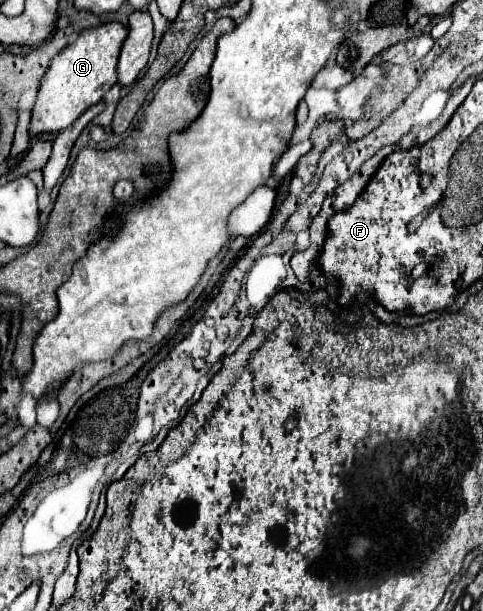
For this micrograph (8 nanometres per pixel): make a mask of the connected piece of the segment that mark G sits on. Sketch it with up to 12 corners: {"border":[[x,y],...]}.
{"border":[[128,29],[80,31],[46,71],[30,135],[70,127],[116,83]]}

